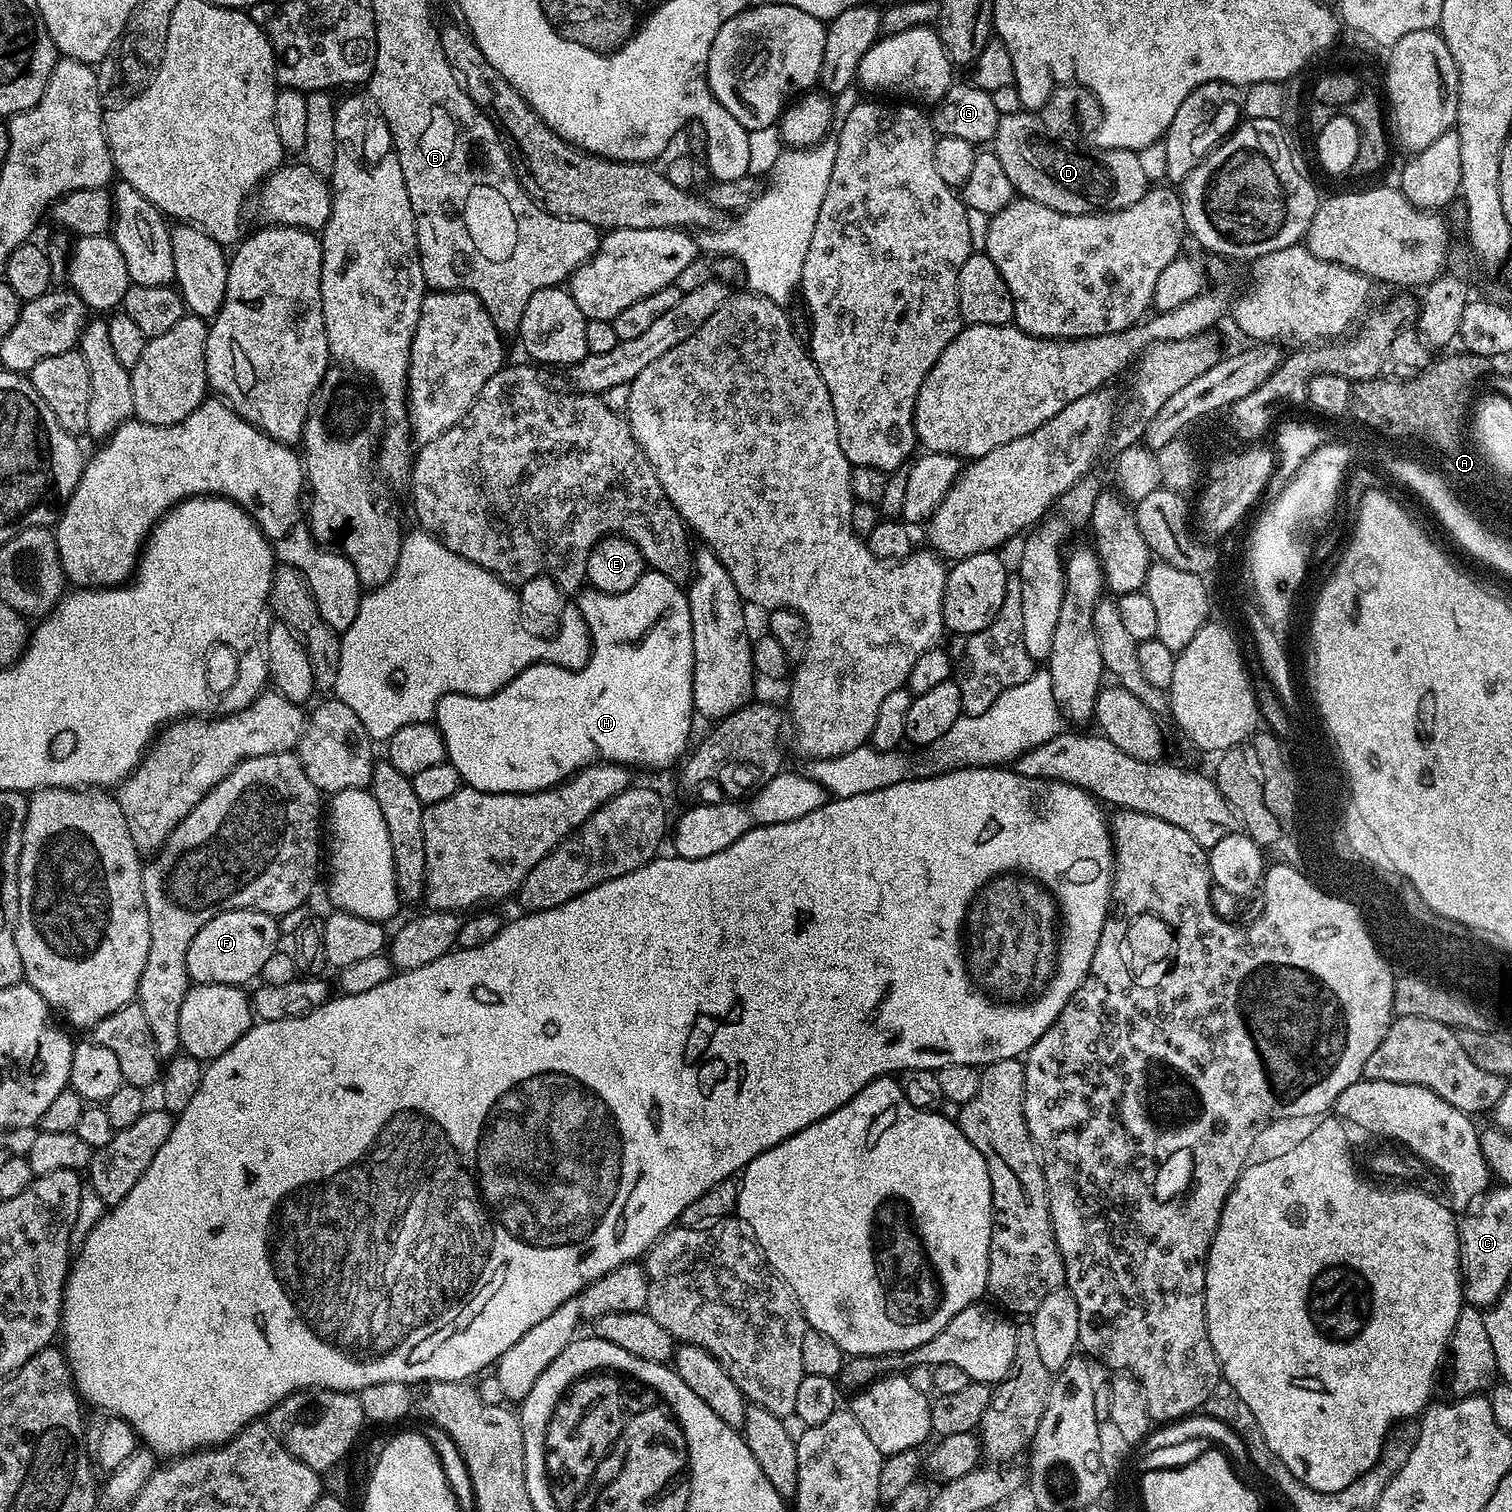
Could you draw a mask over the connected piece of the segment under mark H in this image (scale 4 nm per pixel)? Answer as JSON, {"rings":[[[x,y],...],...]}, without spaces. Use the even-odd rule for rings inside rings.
{"rings":[[[648,570],[625,593],[602,593],[588,586],[579,593],[579,596],[578,607],[588,627],[588,633],[592,636],[592,656],[584,668],[572,672],[569,668],[560,668],[556,664],[535,664],[522,670],[518,678],[514,678],[509,684],[502,686],[502,690],[494,694],[467,696],[451,692],[443,696],[436,704],[434,723],[444,739],[447,763],[452,764],[454,770],[458,770],[461,781],[467,787],[477,788],[483,792],[543,792],[555,788],[557,784],[565,783],[583,768],[589,768],[592,764],[603,762],[625,766],[641,764],[644,768],[668,768],[676,759],[679,761],[685,755],[689,747],[688,739],[692,736],[692,716],[694,717],[692,706],[694,634],[690,630],[690,606],[687,591],[670,578],[666,578],[666,574]]]}

